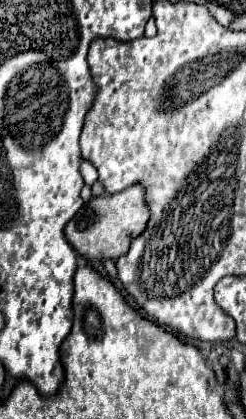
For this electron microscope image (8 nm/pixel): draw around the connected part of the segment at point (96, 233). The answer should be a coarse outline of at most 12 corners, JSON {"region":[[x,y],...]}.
{"region":[[143,186],[91,198],[65,226],[89,260],[119,258],[149,220]]}

